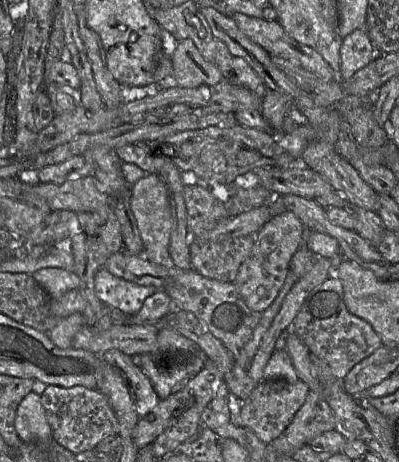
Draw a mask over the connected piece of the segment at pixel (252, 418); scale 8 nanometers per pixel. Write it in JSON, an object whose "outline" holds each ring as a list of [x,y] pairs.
{"outline":[[[263,380],[255,387],[247,399],[240,402],[240,407],[233,411],[233,422],[241,427],[250,429],[262,442],[269,444],[277,438],[290,424],[296,412],[306,400],[309,392],[308,386],[301,380],[288,382],[286,380]]]}

